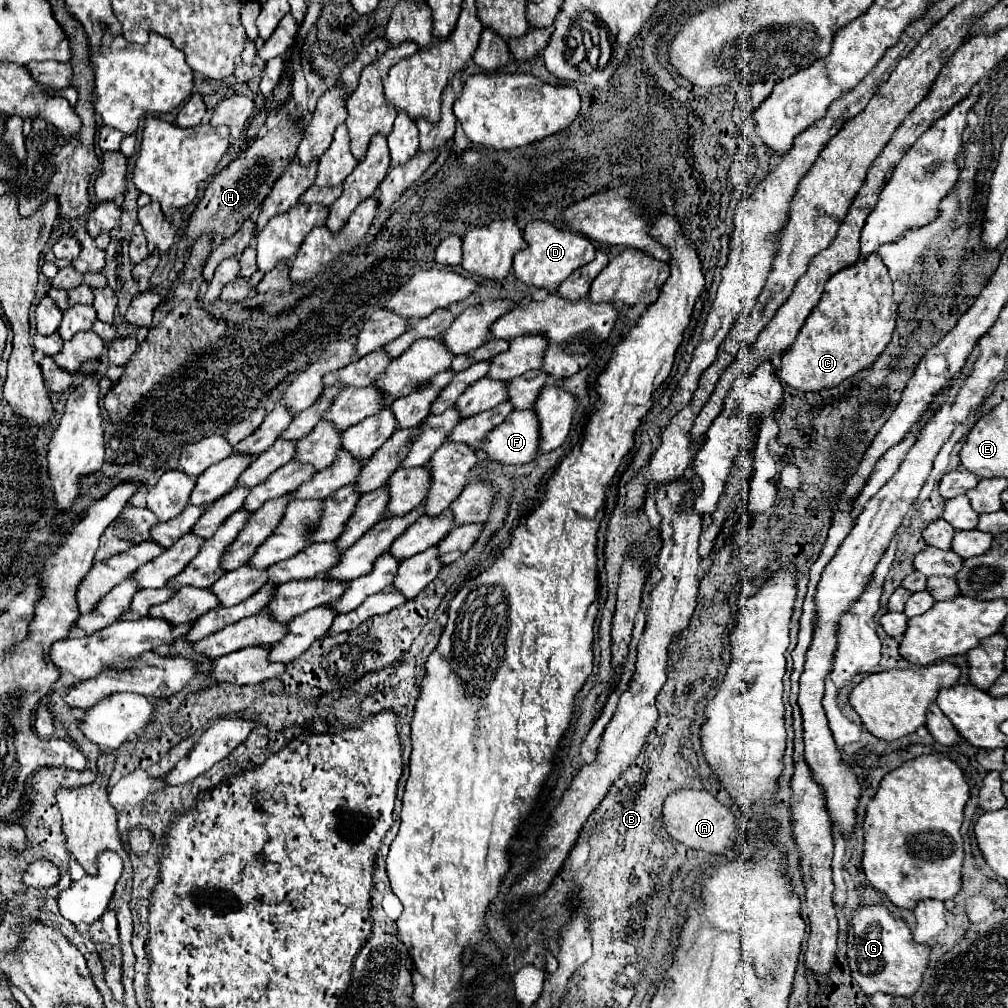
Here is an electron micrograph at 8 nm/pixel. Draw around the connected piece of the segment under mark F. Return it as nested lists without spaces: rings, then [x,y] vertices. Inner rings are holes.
[[[534,409],[512,411],[504,423],[492,429],[486,437],[486,457],[498,463],[530,463],[538,457],[540,423]]]

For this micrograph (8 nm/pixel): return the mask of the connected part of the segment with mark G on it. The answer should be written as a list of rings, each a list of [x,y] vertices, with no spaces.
[[[872,905],[860,907],[852,913],[846,955],[852,977],[866,995],[888,993],[912,997],[920,989],[922,975],[928,969],[930,947],[916,943],[908,925],[902,919],[894,919],[886,907]]]

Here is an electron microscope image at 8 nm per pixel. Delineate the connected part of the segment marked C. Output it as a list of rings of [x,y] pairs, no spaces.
[[[876,253],[832,275],[794,345],[782,355],[778,379],[798,391],[822,391],[868,369],[892,341],[896,301],[888,269]]]

